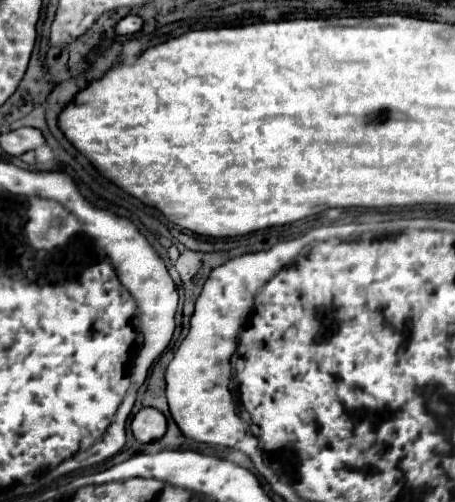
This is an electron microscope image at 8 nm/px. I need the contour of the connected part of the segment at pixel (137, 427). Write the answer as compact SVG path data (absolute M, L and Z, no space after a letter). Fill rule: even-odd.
M143 407L131 421L131 431L135 439L141 443L161 439L165 435L165 429L167 429L167 419L155 407Z

